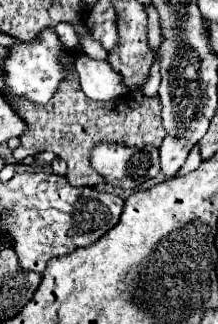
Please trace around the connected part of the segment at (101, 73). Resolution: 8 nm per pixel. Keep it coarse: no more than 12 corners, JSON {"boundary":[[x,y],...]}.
{"boundary":[[76,56],[82,92],[114,100],[132,92],[108,60]]}

